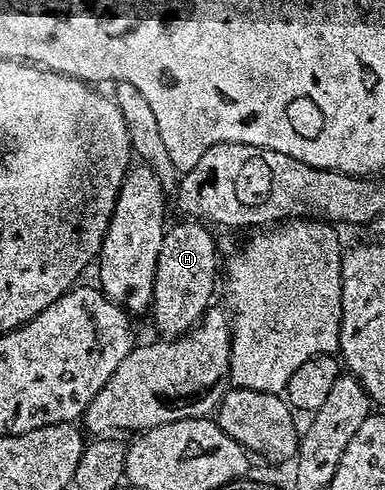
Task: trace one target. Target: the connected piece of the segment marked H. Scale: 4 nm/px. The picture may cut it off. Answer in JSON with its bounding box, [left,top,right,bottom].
[152,220,221,338]

